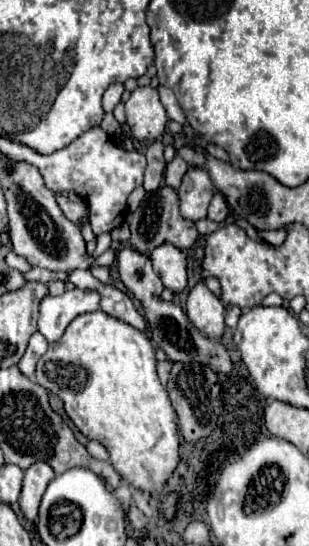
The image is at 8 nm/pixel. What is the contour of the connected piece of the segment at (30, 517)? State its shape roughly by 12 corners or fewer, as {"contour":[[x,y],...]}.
{"contour":[[44,462],[24,472],[18,504],[28,522],[38,518],[54,470]]}

